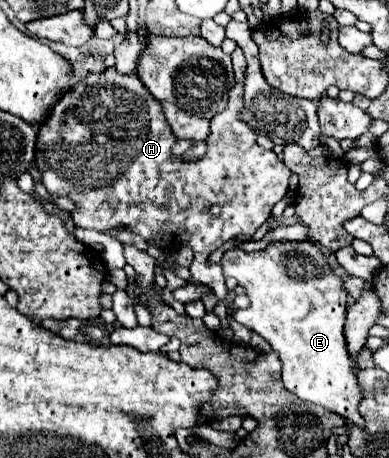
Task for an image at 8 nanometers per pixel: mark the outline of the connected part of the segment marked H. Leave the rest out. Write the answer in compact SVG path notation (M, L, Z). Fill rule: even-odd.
M240 48L234 50L232 54L232 64L234 64L234 88L230 90L230 98L228 98L228 104L226 104L226 110L220 112L218 116L212 118L212 126L210 126L210 134L206 138L206 154L198 160L184 160L182 156L174 156L172 154L172 144L178 140L168 124L168 120L164 118L164 112L162 112L162 106L158 100L154 100L154 96L146 90L146 86L136 78L136 76L124 76L124 74L118 74L116 68L106 68L104 72L100 74L88 74L86 76L86 82L78 82L74 84L52 108L50 116L46 122L40 124L40 130L38 130L38 144L36 144L36 150L34 150L34 166L38 168L38 172L42 174L42 182L46 186L46 190L52 194L52 196L66 196L74 202L76 210L72 212L72 220L78 228L92 228L96 232L110 232L110 230L130 230L138 236L142 236L150 246L156 246L156 248L170 248L170 246L176 246L176 244L184 244L188 248L192 248L194 252L194 260L196 262L206 262L208 256L218 250L224 242L236 238L236 236L246 236L246 238L252 238L252 234L272 216L272 206L284 198L288 194L288 178L290 178L290 170L286 168L284 162L278 160L278 156L272 152L272 150L264 150L256 144L256 132L240 120L240 110L242 110L242 80L246 76L246 58L242 54Z

